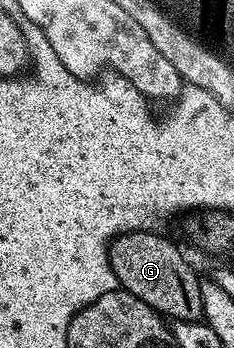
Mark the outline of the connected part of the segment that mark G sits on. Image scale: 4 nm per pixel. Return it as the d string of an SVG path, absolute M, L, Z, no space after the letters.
M149 229L131 230L115 237L108 245L108 253L116 284L135 298L141 299L160 316L174 321L198 321L203 317L202 280L199 281L186 257L171 240L149 232Z

